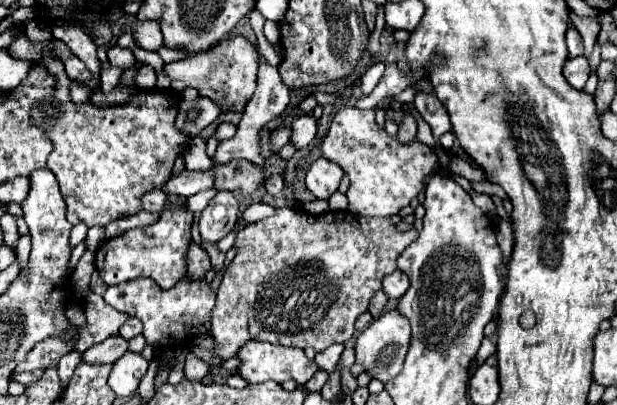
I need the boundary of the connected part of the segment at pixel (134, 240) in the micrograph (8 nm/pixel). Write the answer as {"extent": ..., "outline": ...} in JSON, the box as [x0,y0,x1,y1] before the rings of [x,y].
{"extent":[96,204,194,288],"outline":[[[166,204],[166,210],[162,212],[162,216],[160,216],[160,220],[156,224],[146,226],[146,228],[136,228],[136,230],[126,232],[124,236],[106,240],[96,250],[96,270],[98,270],[100,278],[108,286],[122,284],[122,282],[130,282],[130,280],[136,280],[136,278],[152,278],[160,288],[172,288],[178,280],[182,280],[186,276],[186,250],[188,250],[188,244],[192,240],[192,234],[190,234],[192,218],[194,216],[186,210],[186,204],[182,204],[178,208],[170,208]]]}

